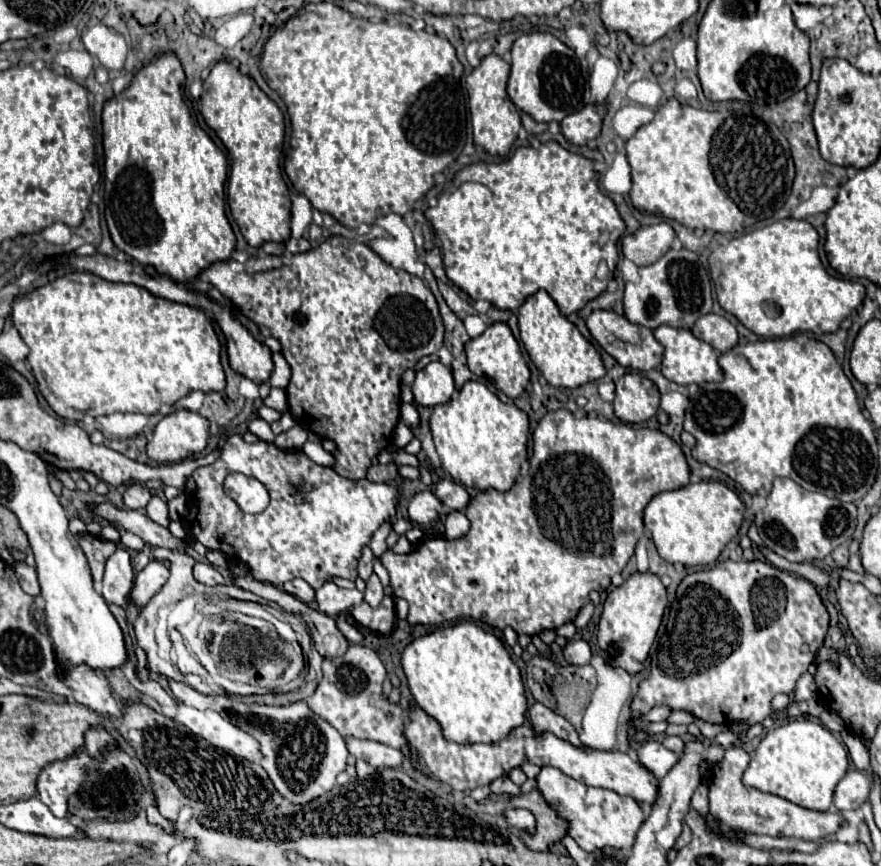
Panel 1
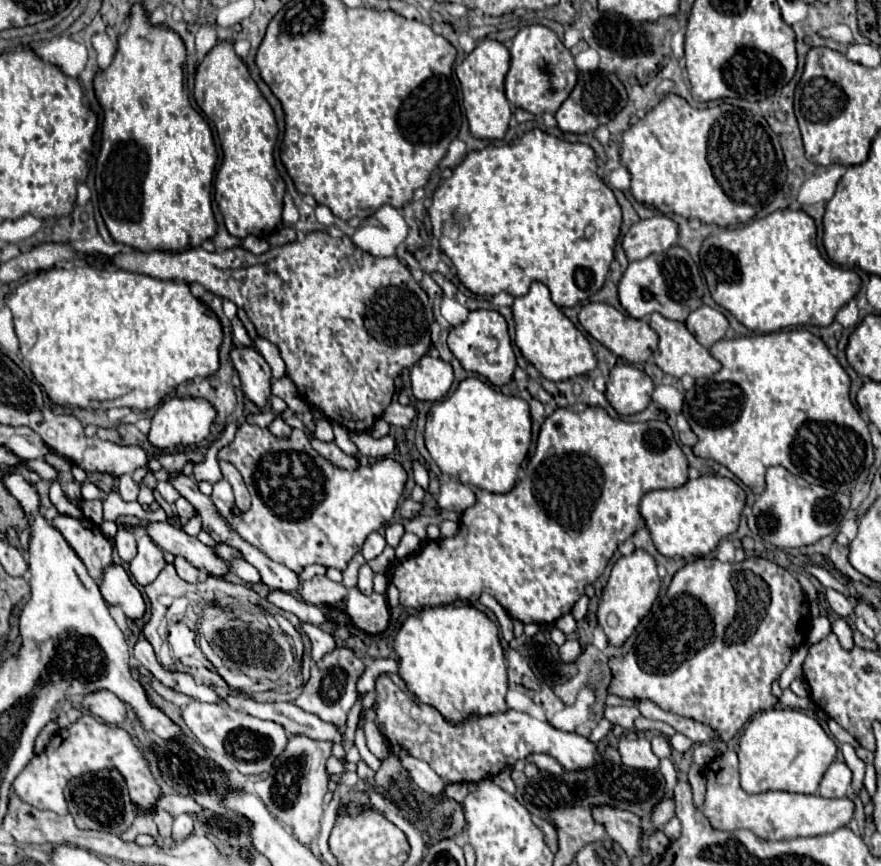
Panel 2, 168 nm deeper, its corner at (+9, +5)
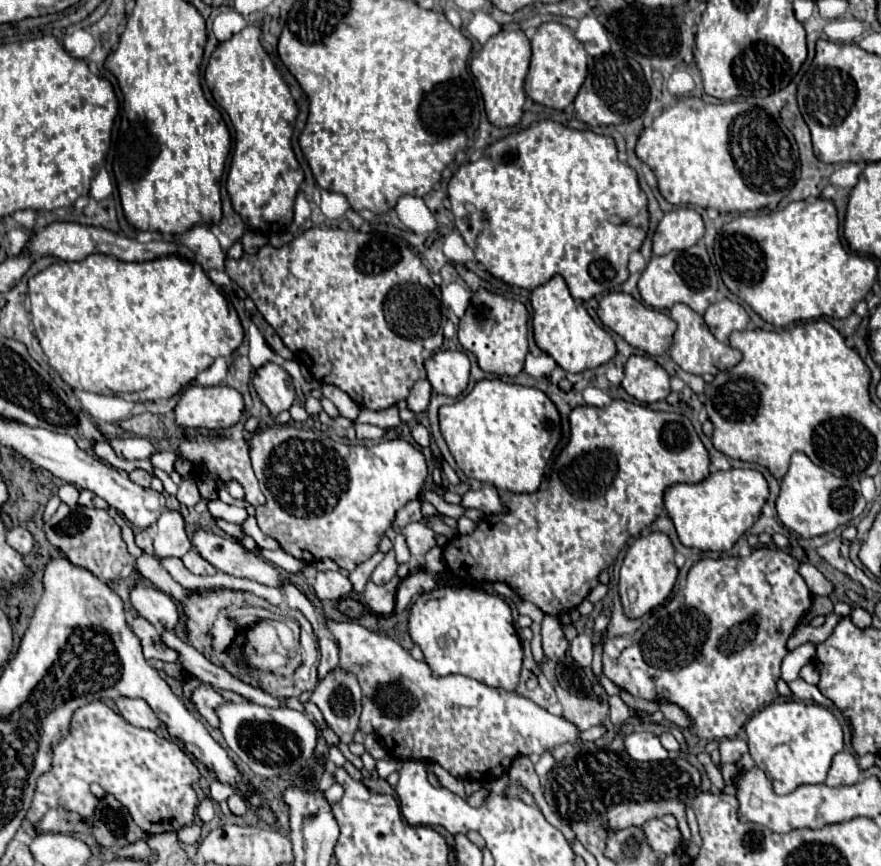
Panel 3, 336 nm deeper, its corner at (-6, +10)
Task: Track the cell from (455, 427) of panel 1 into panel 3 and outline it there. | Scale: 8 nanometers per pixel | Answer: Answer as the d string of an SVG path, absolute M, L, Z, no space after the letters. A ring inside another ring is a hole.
M482 379L466 397L454 405L440 407L440 431L452 457L456 459L456 465L466 477L512 493L532 493L540 487L546 461L560 439L560 415L556 405L540 389L506 383L502 379Z

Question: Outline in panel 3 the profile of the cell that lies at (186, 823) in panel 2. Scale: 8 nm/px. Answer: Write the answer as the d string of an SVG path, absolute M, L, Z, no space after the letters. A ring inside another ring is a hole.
M204 797L204 799L200 801L196 813L198 813L198 817L202 819L202 823L210 823L210 821L214 819L214 805L212 805L212 801L210 801L208 797Z

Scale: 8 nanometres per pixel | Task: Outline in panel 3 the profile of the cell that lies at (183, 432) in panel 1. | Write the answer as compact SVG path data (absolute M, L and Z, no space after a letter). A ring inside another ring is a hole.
M190 385L182 393L174 413L176 425L184 429L228 429L240 421L244 401L236 389L226 385Z

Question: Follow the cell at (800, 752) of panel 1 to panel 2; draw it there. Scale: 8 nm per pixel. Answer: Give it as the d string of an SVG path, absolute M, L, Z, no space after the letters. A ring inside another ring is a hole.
M773 708L759 712L749 720L739 738L739 772L741 788L747 794L761 794L769 790L785 790L799 794L815 794L819 782L835 760L837 746L819 726L819 722L801 710Z

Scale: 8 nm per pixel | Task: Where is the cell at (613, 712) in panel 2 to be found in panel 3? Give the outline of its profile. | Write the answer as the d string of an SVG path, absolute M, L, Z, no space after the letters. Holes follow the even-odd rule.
M618 695L610 697L608 703L610 703L610 721L614 725L624 725L628 721L628 717L632 715L632 709Z

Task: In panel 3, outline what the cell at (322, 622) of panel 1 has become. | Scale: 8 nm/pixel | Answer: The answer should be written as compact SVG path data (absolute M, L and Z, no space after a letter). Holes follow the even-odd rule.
M328 635L318 641L318 649L320 649L318 679L322 679L326 673L330 673L332 669L338 667L338 647L336 647L336 641Z

